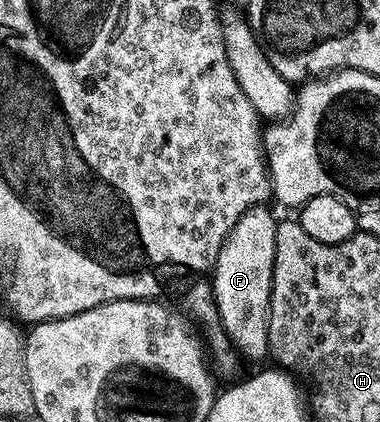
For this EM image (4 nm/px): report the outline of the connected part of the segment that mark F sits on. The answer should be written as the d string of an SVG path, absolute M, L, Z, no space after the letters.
M256 206L241 214L217 254L217 262L209 280L211 291L215 293L219 323L231 339L231 347L244 361L259 360L268 355L267 315L277 223L277 216L269 209L267 206Z

